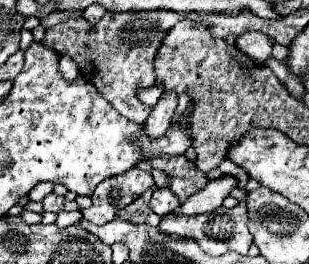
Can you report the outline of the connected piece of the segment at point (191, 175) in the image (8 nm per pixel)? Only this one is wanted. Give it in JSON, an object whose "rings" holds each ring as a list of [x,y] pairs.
{"rings":[[[175,155],[175,157],[161,157],[161,159],[151,159],[149,161],[155,169],[165,171],[171,177],[169,189],[177,195],[181,203],[187,201],[187,197],[195,195],[199,189],[203,189],[209,183],[207,173],[199,171],[191,163],[187,163],[185,155]]]}

